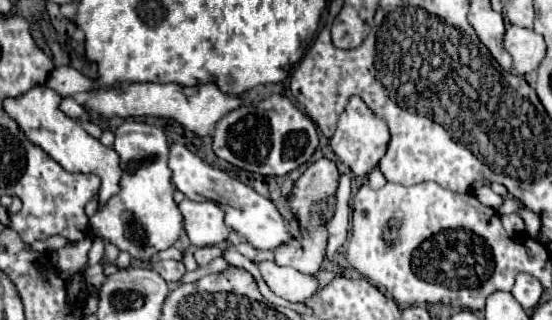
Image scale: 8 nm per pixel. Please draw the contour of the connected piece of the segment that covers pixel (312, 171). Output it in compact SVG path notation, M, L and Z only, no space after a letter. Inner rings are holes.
M329 158L317 160L295 180L291 192L287 194L287 202L289 202L289 208L293 210L293 216L299 222L301 232L299 232L299 236L293 236L287 244L283 244L275 250L275 264L277 266L291 266L303 274L317 274L319 272L323 258L325 258L329 232L327 232L327 216L317 208L317 204L335 196L337 184L339 184L339 170L337 170L335 162Z

